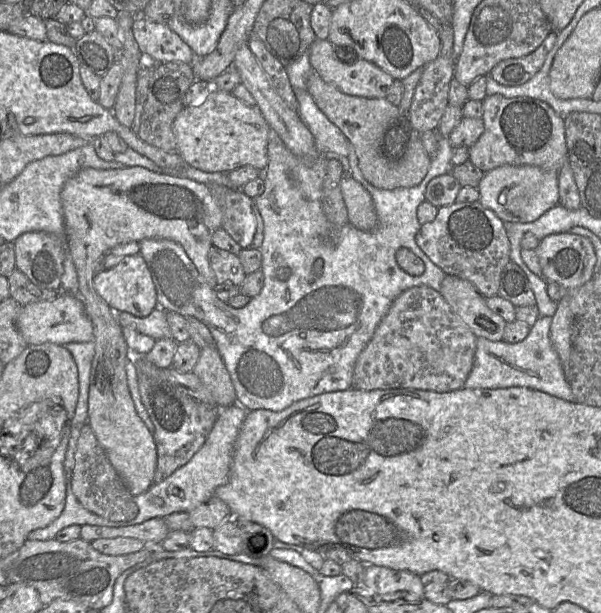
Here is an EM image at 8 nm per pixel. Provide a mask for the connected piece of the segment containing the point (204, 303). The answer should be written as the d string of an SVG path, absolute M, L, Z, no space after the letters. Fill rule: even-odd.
M270 129L269 131L269 140L268 140L268 163L266 167L266 178L265 178L265 190L264 192L257 196L254 201L255 204L260 212L260 215L262 216L263 223L264 223L264 230L263 230L263 243L260 247L260 252L262 255L262 268L261 271L264 274L264 285L262 287L261 292L254 298L251 298L249 303L244 306L243 308L233 308L228 305L227 302L221 301L215 294L213 288L211 288L200 276L198 273L195 265L191 261L191 259L186 254L184 248L168 239L145 239L139 242L140 251L139 254L143 257L143 259L146 262L146 265L150 271L150 274L152 276L152 280L155 285L156 293L157 293L157 302L158 306L163 309L166 312L175 312L178 313L185 318L187 317L194 317L198 319L199 321L203 322L208 329L210 330L212 337L215 341L215 347L217 348L225 366L226 369L230 375L231 381L233 383L235 392L236 392L236 404L233 404L228 407L223 407L218 409L218 417L215 422L215 425L208 435L204 445L202 448L192 457L192 459L187 462L184 466L178 468L174 473L172 473L169 477L167 477L165 480L163 480L160 483L153 484L147 491L144 493L134 496L133 502L138 507L138 514L137 516L129 521L122 521L122 522L113 522L109 521L105 518L102 518L87 509L85 509L81 503L78 501L74 493L72 492L71 488L71 481L72 481L72 475L73 475L73 469L75 464L75 452L77 447L78 438L80 436L79 428L80 426L86 424L88 422L88 396L89 396L89 385L90 385L90 372L91 372L91 365L92 360L95 355L95 342L83 342L83 343L77 343L77 342L71 342L64 344L63 346L71 353L77 368L78 368L78 381L79 381L79 395L78 395L78 401L75 408L75 414L74 417L70 421L70 437L68 442L68 447L64 459L64 473L65 473L65 481L66 481L66 500L65 500L65 506L61 513L61 515L54 520L52 523L50 523L48 526L40 529L33 530L29 533L27 540L39 540L39 541L47 541L55 539L56 534L61 531L62 529L71 526L71 525L95 525L95 526L106 526L106 527L127 527L127 526L133 526L140 523L143 523L149 519L152 518L163 518L165 516L168 516L174 512L178 513L190 513L192 510L200 506L201 504L207 502L212 496L214 496L215 490L224 484L226 484L229 481L230 476L230 470L231 470L231 464L233 460L233 453L235 449L235 443L237 440L237 437L240 432L240 428L243 424L243 421L247 415L247 411L253 411L253 410L270 410L270 411L281 411L290 405L294 404L297 401L310 398L313 396L317 396L320 394L328 393L328 392L336 392L336 391L344 391L348 390L353 387L353 369L355 365L355 361L359 353L362 351L362 349L366 346L366 344L369 342L369 340L372 338L377 326L381 322L382 318L385 316L385 314L388 312L389 308L391 307L393 301L405 290L416 287L416 286L427 286L430 287L436 291L439 292L441 283L445 277L445 273L437 266L435 265L429 257L420 249L420 247L416 244L415 237L418 233L419 229L421 228L421 224L418 221L417 218L417 208L418 206L425 201L425 190L427 184L435 177L450 173L451 169L453 168L453 164L451 162L452 158L452 145L450 144L448 138L441 137L438 135L438 148L437 153L435 157L432 157L430 160L430 167L428 169L428 172L422 182L414 187L410 188L398 188L395 190L385 190L380 189L372 184L370 184L366 178L364 177L360 167L359 167L359 160L357 157L357 154L355 152L354 147L349 141L349 154L348 159L351 166L351 175L352 177L358 181L362 186L371 194L377 218L378 218L378 226L374 231L371 232L365 232L362 230L357 229L354 227L351 223L344 226L341 230L340 237L339 237L339 244L335 245L333 241L330 238L330 226L328 223L328 220L323 212L322 203L321 203L321 195L322 195L322 187L323 187L323 181L324 176L326 174L326 164L327 159L324 154L320 154L316 158L300 158L296 155L294 155L283 143L279 135ZM405 247L408 248L411 252L413 252L418 258L420 258L425 266L424 272L419 276L411 276L407 274L397 263L396 260L396 252L399 248ZM154 497L159 497L163 501L162 506L156 506L154 503Z

